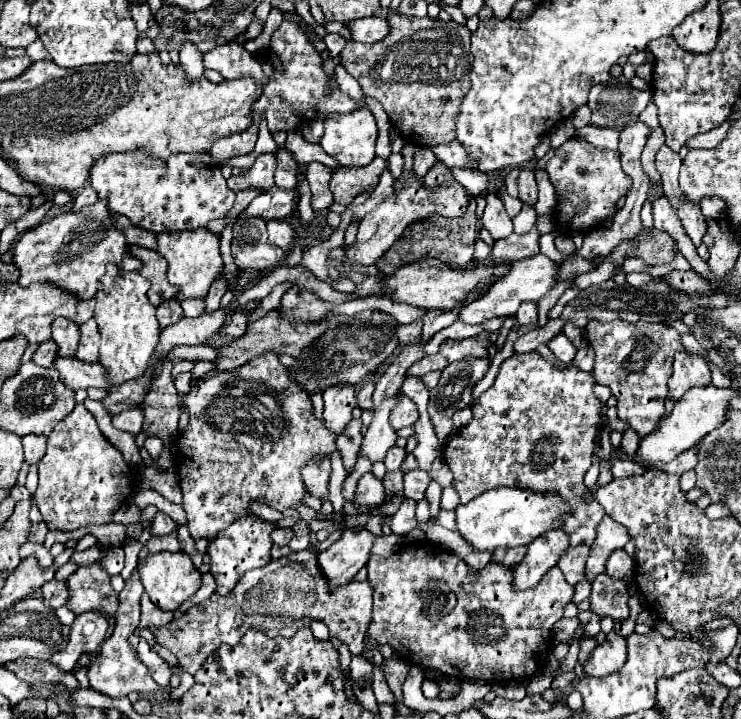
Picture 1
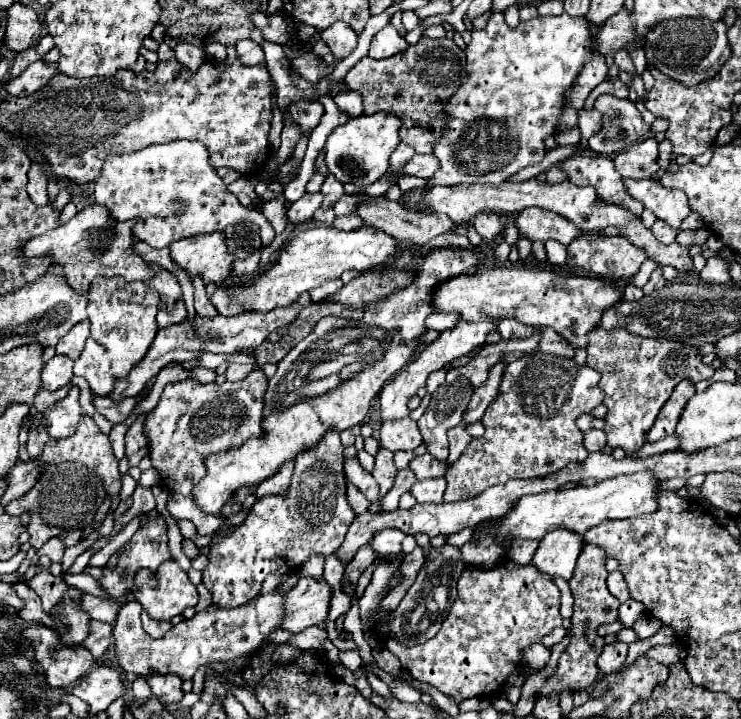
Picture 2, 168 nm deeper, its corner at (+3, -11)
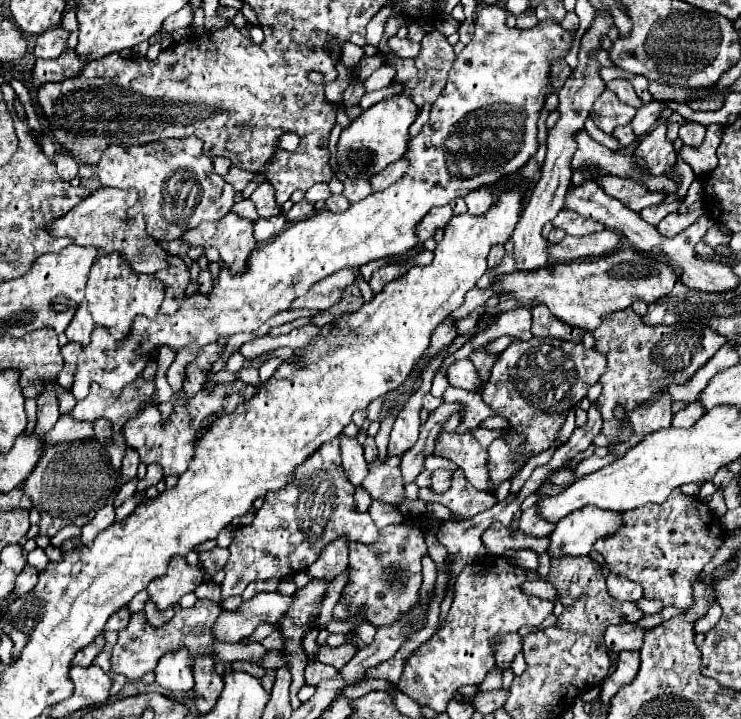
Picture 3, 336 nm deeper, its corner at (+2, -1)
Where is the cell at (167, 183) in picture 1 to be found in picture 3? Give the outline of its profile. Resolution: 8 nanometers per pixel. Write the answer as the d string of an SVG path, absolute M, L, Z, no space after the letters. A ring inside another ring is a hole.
M195 135L137 147L111 145L103 153L97 171L103 187L137 189L147 233L156 240L179 239L185 229L197 227L201 221L219 221L235 203L233 185L215 173L213 161L203 153L203 141Z

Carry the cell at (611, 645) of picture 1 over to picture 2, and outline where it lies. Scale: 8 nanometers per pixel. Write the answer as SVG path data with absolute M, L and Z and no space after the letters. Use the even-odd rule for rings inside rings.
M614 641L604 645L602 655L598 657L598 667L602 673L614 673L616 669L620 669L626 661L628 655L628 645L622 641Z

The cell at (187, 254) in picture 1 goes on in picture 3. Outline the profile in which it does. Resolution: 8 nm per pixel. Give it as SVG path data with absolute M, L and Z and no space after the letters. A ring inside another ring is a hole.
M227 213L221 221L201 223L195 229L187 229L181 239L193 247L215 247L221 255L221 263L231 273L241 273L249 253L255 249L253 223L235 213Z

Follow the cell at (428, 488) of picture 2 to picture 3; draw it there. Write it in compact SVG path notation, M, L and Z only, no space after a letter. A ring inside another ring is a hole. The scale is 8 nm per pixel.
M437 469L431 473L431 491L433 493L445 493L451 485L451 471L447 469Z

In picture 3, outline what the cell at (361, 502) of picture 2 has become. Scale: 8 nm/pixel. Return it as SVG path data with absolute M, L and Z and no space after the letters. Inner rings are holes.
M357 487L357 489L355 489L355 505L357 505L357 509L361 509L361 511L367 511L369 505L371 505L371 497L369 497L369 493L367 493L363 487Z

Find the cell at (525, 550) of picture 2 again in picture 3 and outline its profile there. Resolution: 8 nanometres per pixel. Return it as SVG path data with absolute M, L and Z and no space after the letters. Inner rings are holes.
M527 509L519 519L519 529L529 537L547 537L553 531L553 525L541 521L541 517L537 517L537 509Z

